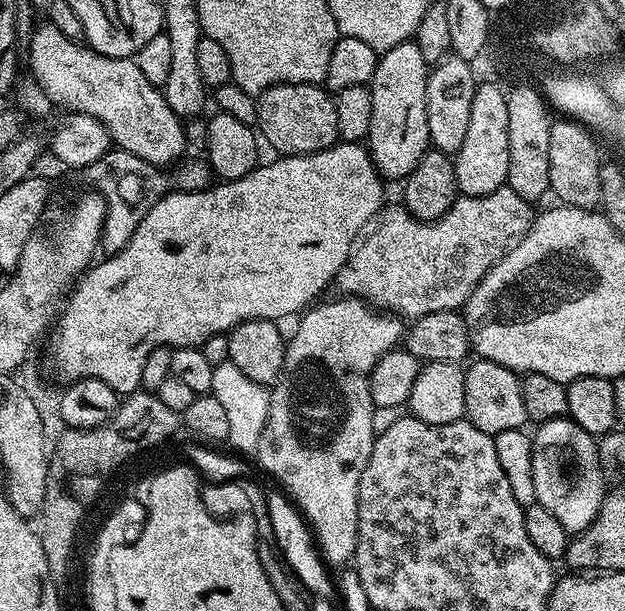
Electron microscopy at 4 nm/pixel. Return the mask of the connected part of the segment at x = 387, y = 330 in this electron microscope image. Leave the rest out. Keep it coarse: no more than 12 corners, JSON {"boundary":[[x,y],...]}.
{"boundary":[[310,306],[255,454],[333,569],[357,551],[369,374],[398,316]]}

